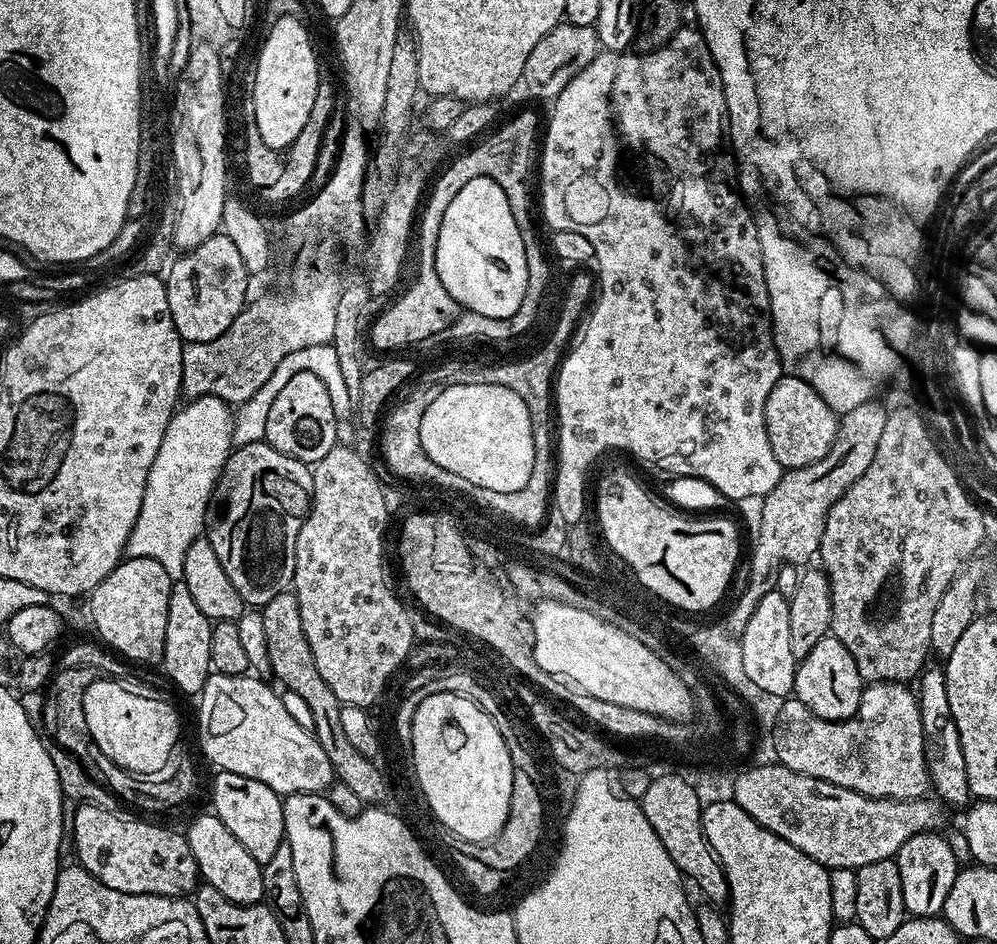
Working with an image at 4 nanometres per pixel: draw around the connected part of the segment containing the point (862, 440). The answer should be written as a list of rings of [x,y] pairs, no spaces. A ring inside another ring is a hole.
[[[873,398],[861,406],[841,413],[839,430],[833,446],[823,459],[806,467],[787,469],[778,486],[763,497],[760,508],[760,545],[752,556],[756,568],[771,566],[804,566],[817,555],[822,542],[826,514],[838,498],[866,472],[878,450],[879,439],[886,428],[889,409]]]

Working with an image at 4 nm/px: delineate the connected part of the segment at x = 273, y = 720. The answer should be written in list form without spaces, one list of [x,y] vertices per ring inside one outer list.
[[[226,674],[209,675],[204,688],[198,694],[200,700],[200,748],[204,756],[222,772],[242,774],[246,778],[254,778],[270,790],[274,790],[283,798],[299,792],[327,793],[334,783],[330,758],[326,758],[326,750],[318,746],[315,735],[309,729],[298,726],[294,718],[282,706],[282,695],[275,692],[268,684],[263,684],[256,674],[227,676]]]

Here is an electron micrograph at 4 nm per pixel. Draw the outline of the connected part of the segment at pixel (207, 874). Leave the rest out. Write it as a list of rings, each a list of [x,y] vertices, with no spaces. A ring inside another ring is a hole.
[[[215,814],[200,816],[189,828],[186,828],[188,845],[194,854],[196,864],[200,868],[200,875],[203,883],[214,886],[214,890],[222,890],[222,894],[227,900],[232,900],[235,904],[258,904],[264,899],[262,890],[262,866],[226,830],[226,826]]]

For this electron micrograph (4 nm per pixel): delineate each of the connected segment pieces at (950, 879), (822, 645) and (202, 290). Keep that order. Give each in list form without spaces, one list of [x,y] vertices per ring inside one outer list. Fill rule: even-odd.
[[[936,830],[914,834],[895,854],[898,878],[902,878],[902,902],[909,917],[940,916],[946,894],[950,894],[950,886],[954,886],[958,871],[956,852],[940,835]]]
[[[827,635],[796,665],[795,699],[801,700],[816,716],[824,720],[851,720],[860,711],[862,681],[850,650],[838,642],[834,635]]]
[[[223,234],[206,238],[202,246],[189,248],[178,256],[166,272],[170,318],[174,318],[181,340],[188,344],[210,342],[221,336],[246,306],[250,283],[246,262],[242,262],[234,242]]]

